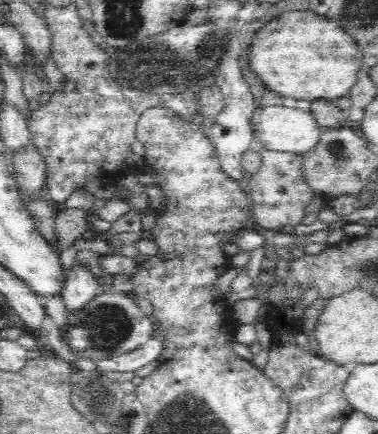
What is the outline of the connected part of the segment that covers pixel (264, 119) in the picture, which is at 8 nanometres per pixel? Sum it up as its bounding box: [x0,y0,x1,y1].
[251,105,323,155]

